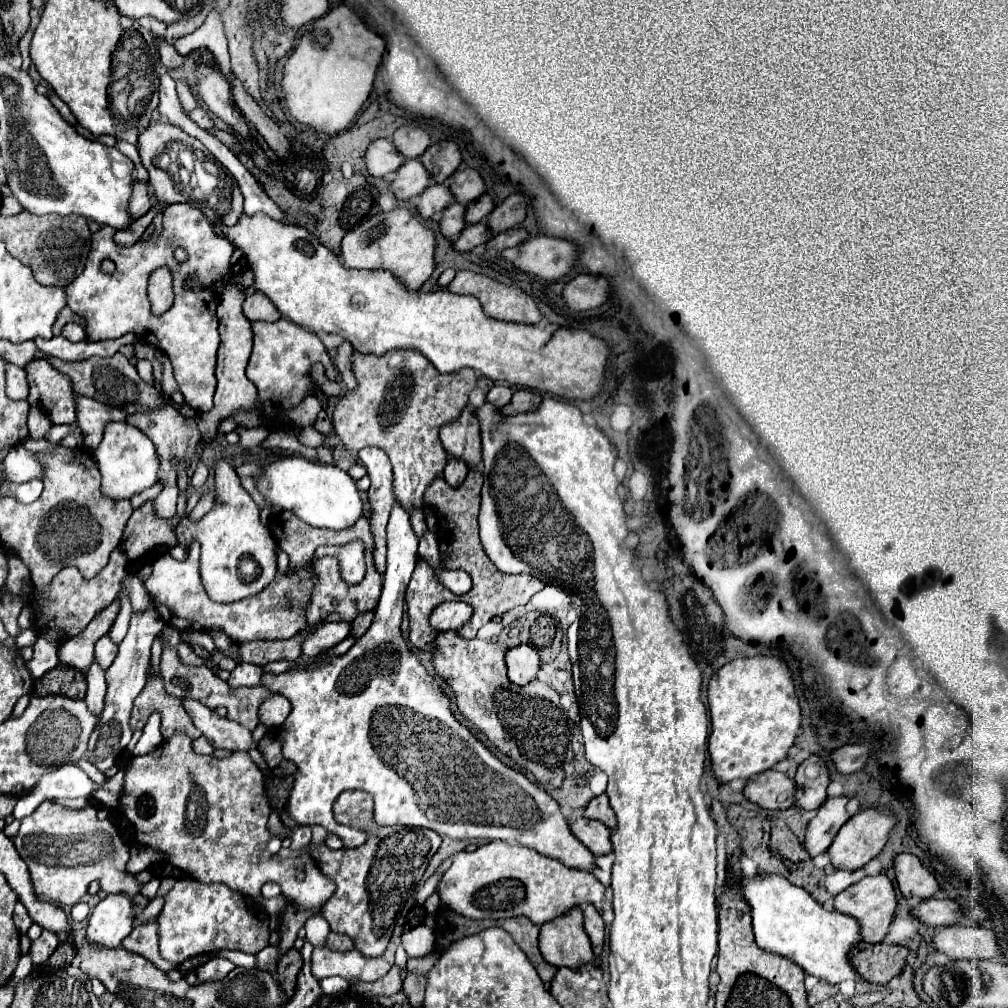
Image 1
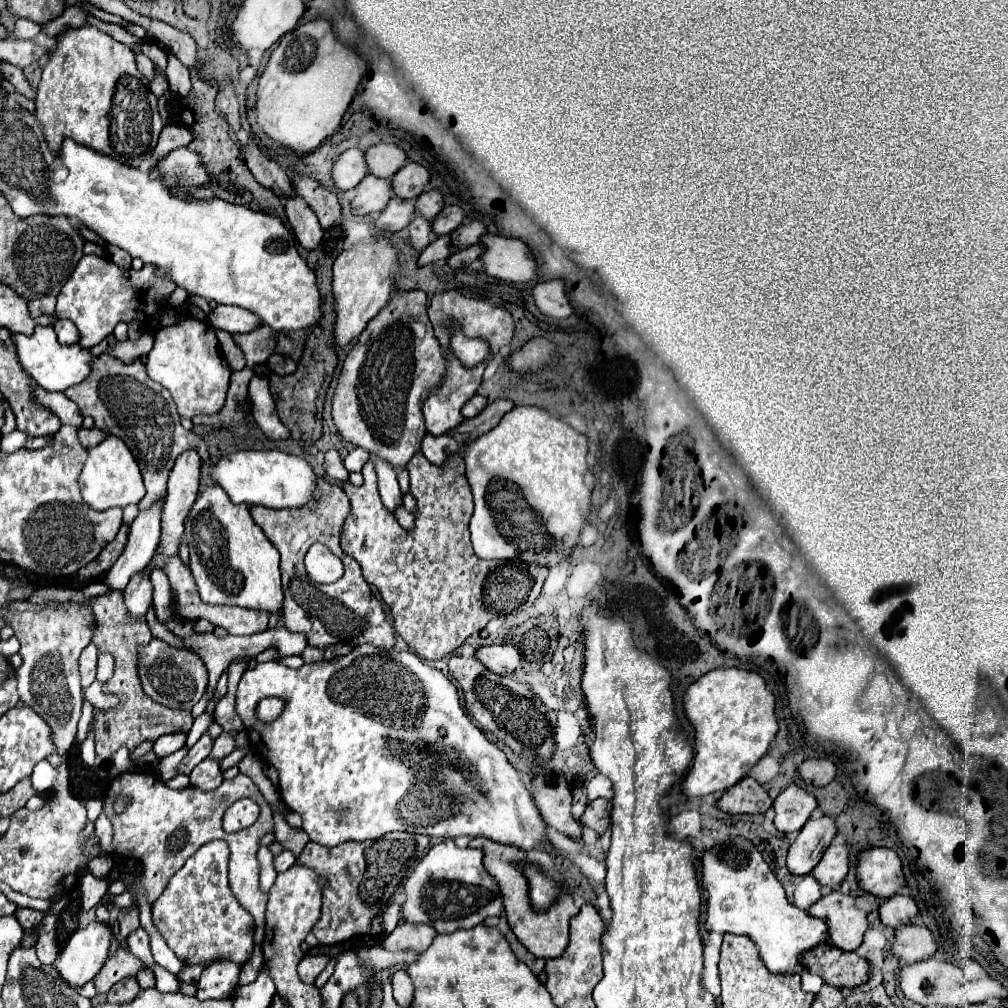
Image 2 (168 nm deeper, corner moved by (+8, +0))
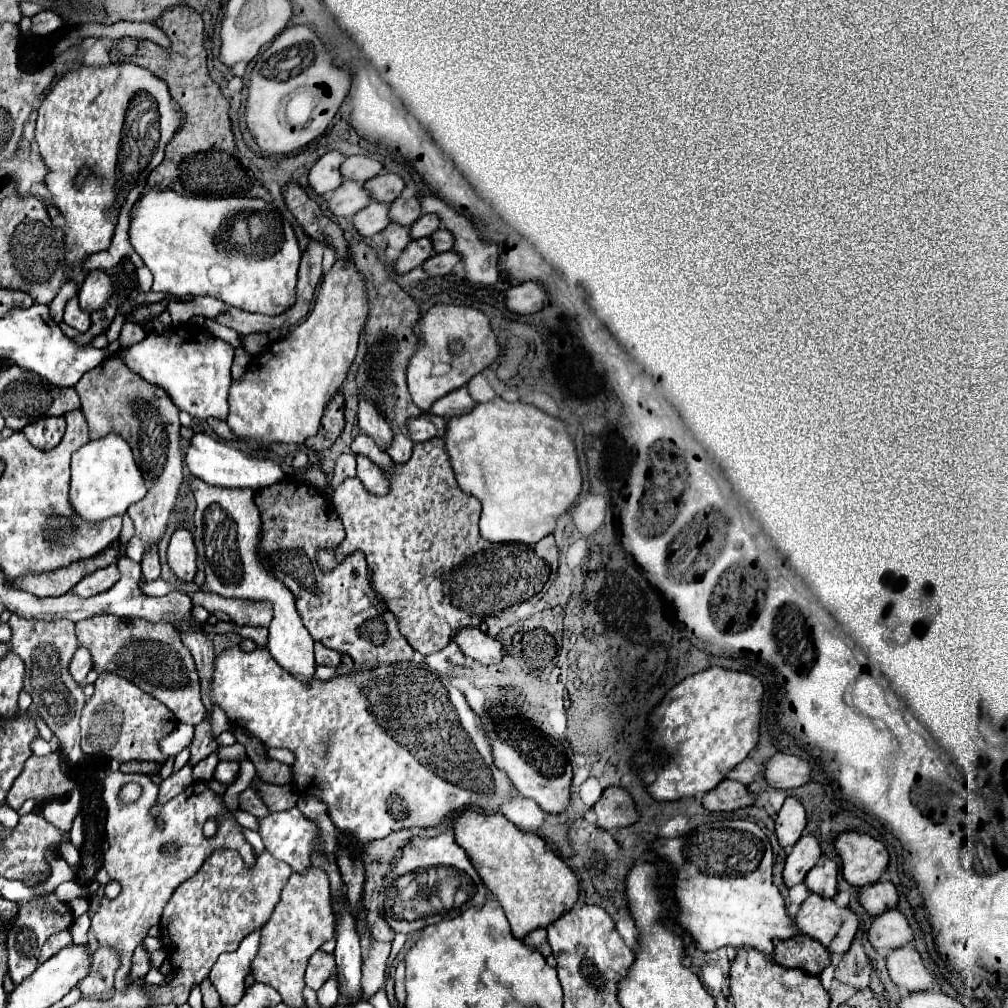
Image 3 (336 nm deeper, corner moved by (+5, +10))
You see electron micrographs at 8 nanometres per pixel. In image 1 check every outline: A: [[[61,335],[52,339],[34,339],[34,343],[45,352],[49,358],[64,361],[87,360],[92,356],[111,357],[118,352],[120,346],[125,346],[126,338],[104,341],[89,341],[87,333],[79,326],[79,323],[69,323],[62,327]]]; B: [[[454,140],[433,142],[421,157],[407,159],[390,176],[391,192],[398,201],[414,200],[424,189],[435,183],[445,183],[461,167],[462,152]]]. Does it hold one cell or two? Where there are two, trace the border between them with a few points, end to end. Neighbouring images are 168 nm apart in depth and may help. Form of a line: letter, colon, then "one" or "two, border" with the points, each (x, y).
A: two, border (60, 335), (67, 337), (71, 341), (86, 339)
B: two, border (420, 158), (420, 162), (434, 181)

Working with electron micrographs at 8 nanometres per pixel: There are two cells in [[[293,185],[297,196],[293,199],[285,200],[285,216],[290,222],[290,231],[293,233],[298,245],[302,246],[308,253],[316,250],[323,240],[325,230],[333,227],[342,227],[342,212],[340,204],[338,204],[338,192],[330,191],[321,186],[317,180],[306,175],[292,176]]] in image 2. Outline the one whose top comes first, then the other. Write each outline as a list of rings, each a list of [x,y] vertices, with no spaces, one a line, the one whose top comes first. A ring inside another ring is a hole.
[[[294,174],[292,181],[297,196],[301,196],[307,206],[314,211],[323,230],[342,227],[343,209],[340,210],[336,198],[339,196],[338,192],[327,190],[317,180],[306,175]]]
[[[295,196],[293,199],[286,198],[285,214],[290,222],[290,231],[298,245],[308,253],[316,250],[323,240],[325,230],[322,229],[318,217],[310,206],[307,206],[301,196]]]

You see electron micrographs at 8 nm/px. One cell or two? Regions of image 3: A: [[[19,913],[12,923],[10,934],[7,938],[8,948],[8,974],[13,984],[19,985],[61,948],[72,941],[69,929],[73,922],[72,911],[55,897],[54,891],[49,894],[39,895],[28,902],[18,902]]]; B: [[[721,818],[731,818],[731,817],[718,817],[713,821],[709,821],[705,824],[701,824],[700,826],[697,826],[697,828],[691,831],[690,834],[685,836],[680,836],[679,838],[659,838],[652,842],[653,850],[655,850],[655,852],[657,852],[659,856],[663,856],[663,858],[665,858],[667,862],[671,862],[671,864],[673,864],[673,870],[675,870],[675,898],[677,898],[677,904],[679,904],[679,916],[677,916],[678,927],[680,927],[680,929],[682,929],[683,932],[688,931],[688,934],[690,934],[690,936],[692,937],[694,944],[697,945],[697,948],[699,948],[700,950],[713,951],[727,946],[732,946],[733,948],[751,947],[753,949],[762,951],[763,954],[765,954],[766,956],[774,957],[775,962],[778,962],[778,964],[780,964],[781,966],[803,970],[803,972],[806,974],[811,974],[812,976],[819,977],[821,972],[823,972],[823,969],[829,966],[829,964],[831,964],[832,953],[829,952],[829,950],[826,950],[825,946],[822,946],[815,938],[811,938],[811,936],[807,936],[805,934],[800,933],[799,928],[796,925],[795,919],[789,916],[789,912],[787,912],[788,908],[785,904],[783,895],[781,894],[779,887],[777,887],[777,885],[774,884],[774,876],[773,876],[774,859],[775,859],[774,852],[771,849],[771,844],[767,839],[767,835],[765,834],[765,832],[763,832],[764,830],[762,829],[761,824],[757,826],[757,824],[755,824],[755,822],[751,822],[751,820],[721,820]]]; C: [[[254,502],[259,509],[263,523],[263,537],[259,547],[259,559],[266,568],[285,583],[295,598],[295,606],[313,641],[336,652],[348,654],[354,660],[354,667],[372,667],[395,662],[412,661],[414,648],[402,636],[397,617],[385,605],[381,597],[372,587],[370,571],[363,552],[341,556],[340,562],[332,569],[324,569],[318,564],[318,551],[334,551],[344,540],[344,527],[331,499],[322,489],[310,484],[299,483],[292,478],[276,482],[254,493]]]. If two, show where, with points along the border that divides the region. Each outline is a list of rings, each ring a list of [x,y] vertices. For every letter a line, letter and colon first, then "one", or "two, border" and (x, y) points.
A: two, border (68, 928), (57, 930), (41, 946), (39, 953), (40, 962)
B: two, border (800, 933), (779, 940), (774, 945), (773, 956)
C: one

